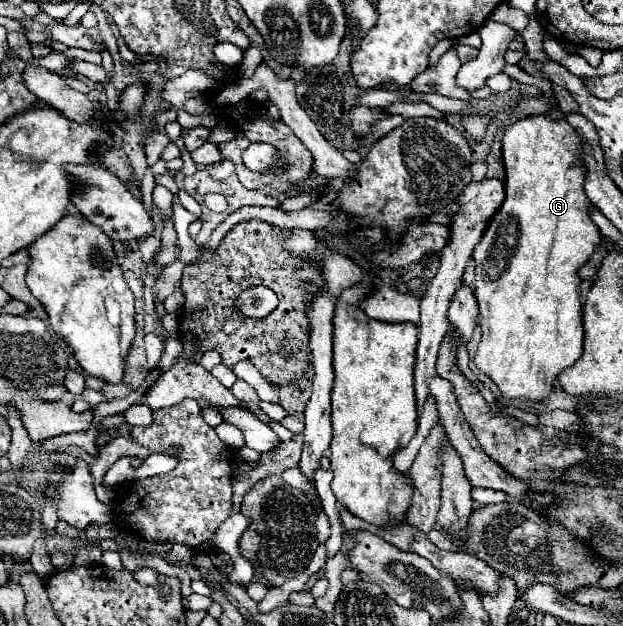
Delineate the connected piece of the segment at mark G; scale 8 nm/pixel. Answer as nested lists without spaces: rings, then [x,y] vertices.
[[[533,115],[533,117],[525,117],[521,121],[515,121],[503,137],[503,161],[505,161],[505,203],[503,207],[497,211],[497,215],[493,217],[493,221],[489,223],[485,237],[481,239],[481,243],[475,247],[473,251],[473,259],[475,259],[475,297],[479,303],[479,317],[481,317],[481,343],[479,349],[475,353],[475,365],[481,373],[485,373],[501,391],[501,395],[509,401],[515,399],[527,399],[527,401],[543,401],[549,397],[549,393],[553,391],[553,381],[557,379],[557,375],[571,367],[581,355],[583,355],[583,319],[581,319],[581,303],[579,303],[579,285],[581,279],[577,277],[577,269],[589,259],[589,255],[597,249],[601,235],[599,229],[593,225],[593,221],[589,219],[587,207],[589,207],[589,199],[583,191],[583,161],[579,157],[581,153],[581,141],[577,137],[577,133],[573,131],[573,127],[569,123],[565,123],[565,119],[559,121],[551,121],[545,115]]]

